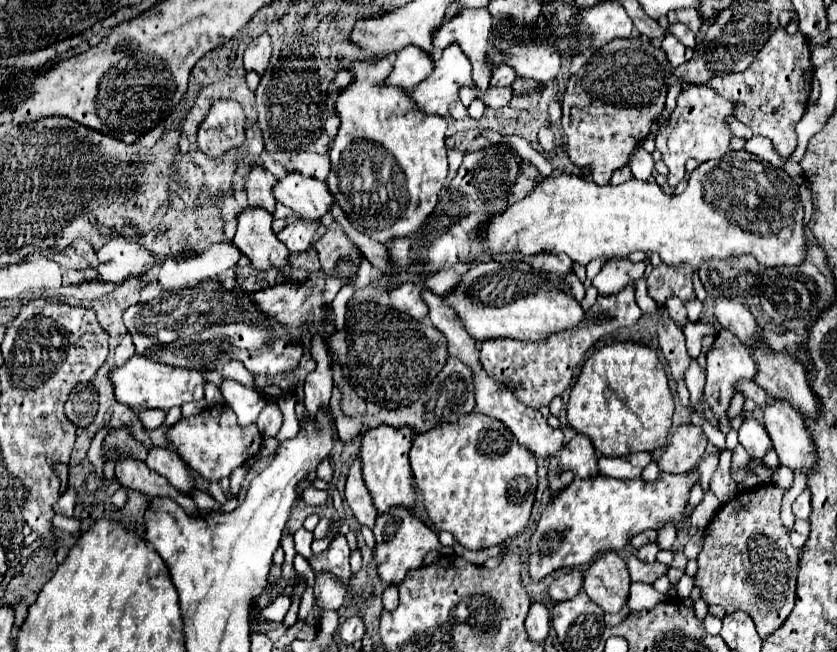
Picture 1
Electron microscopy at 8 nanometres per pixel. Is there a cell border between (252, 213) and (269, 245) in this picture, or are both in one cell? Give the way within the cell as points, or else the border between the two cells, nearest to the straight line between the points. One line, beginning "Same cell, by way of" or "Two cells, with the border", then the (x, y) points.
Same cell, by way of (263, 228)

